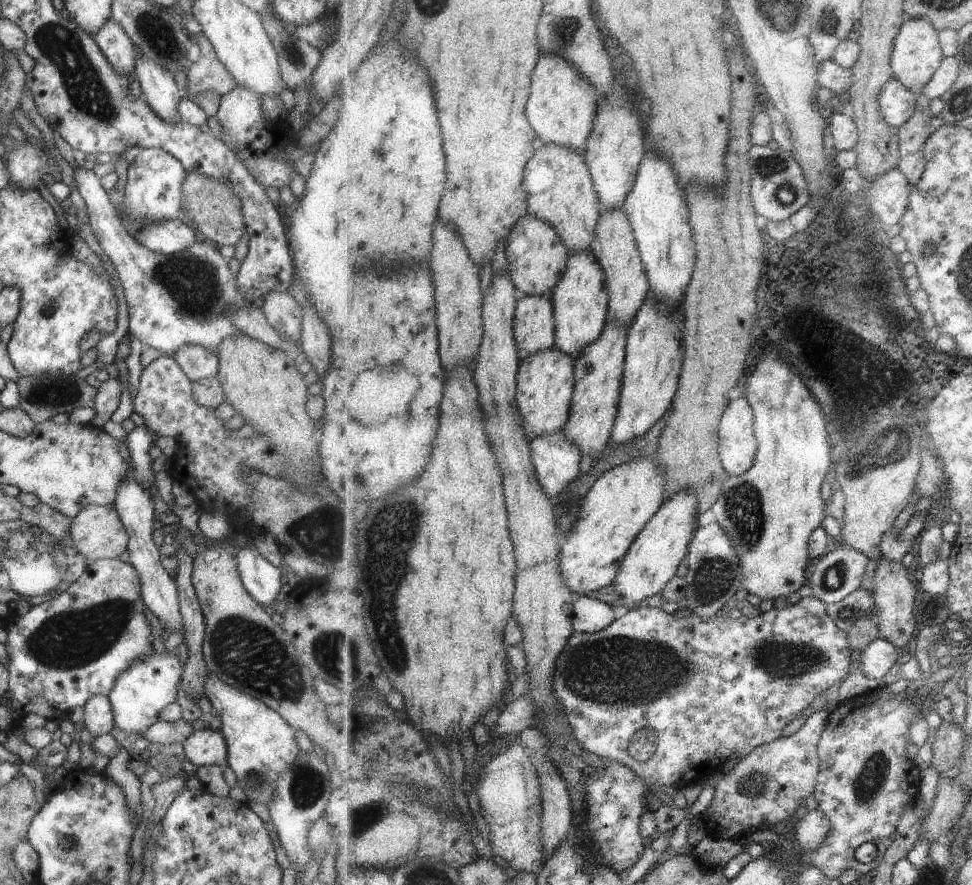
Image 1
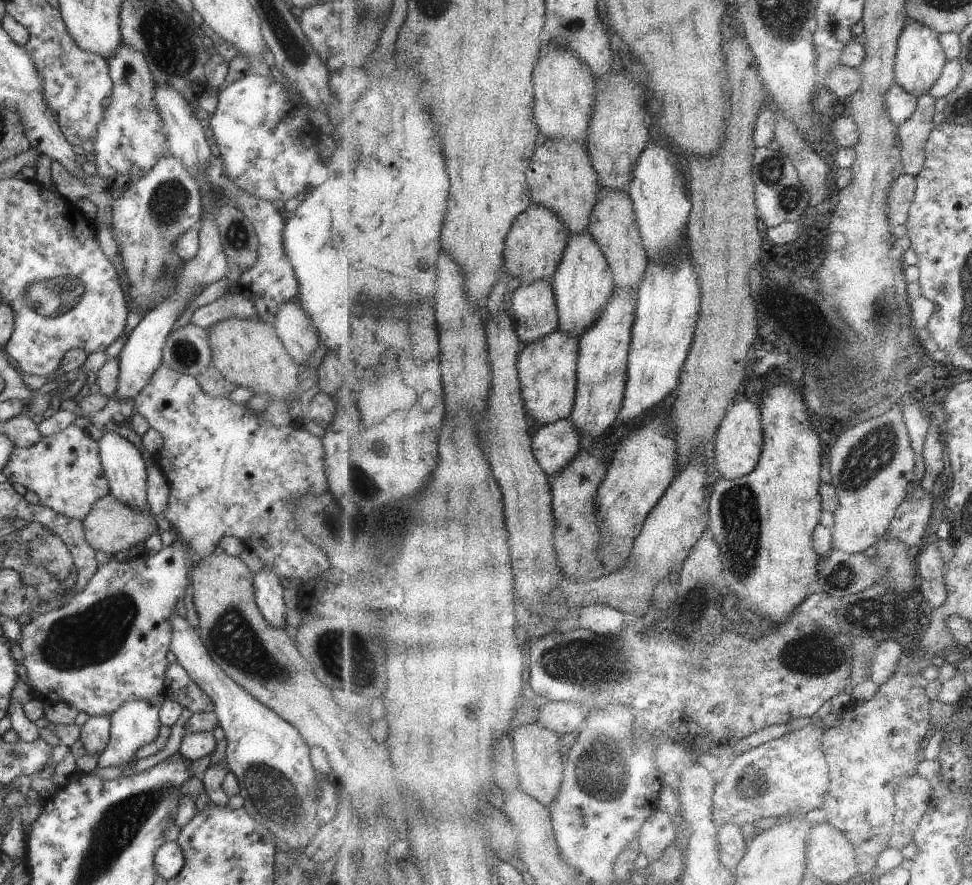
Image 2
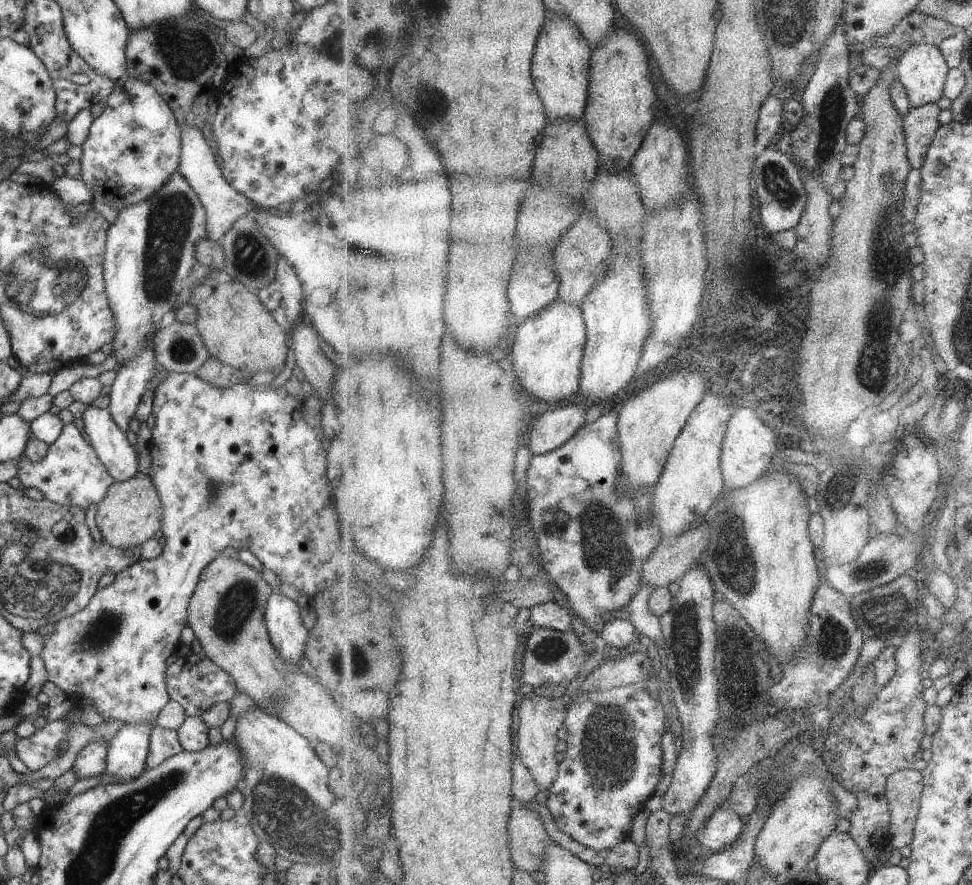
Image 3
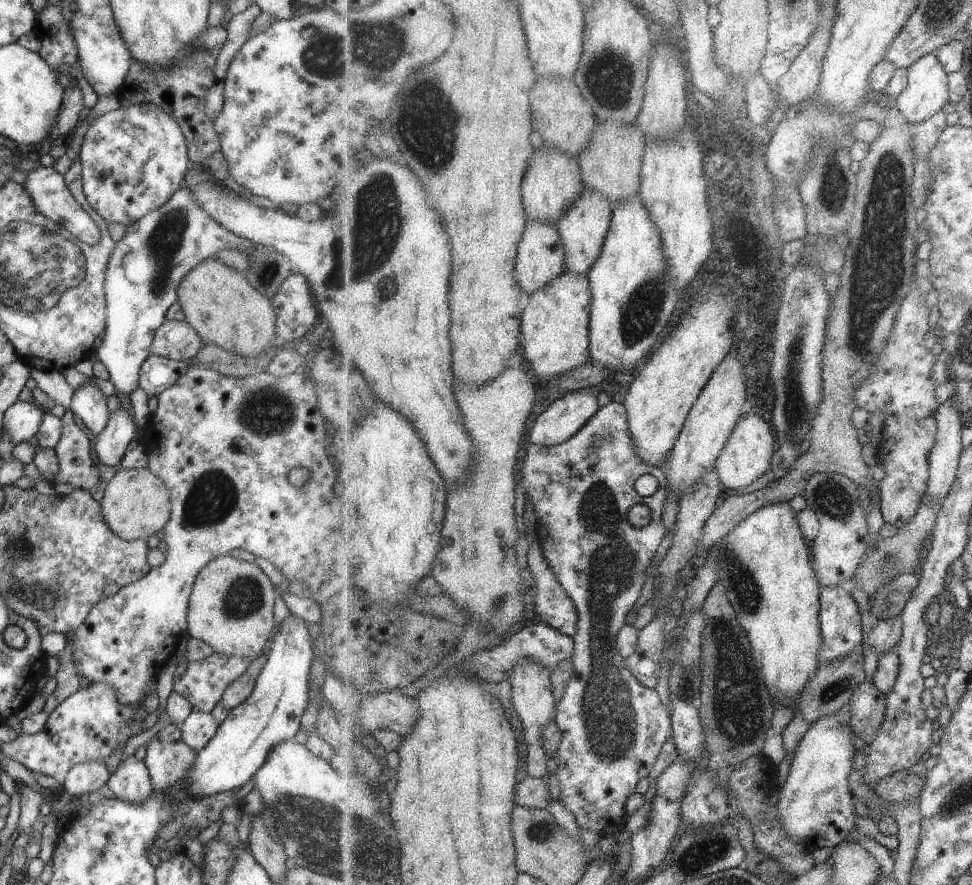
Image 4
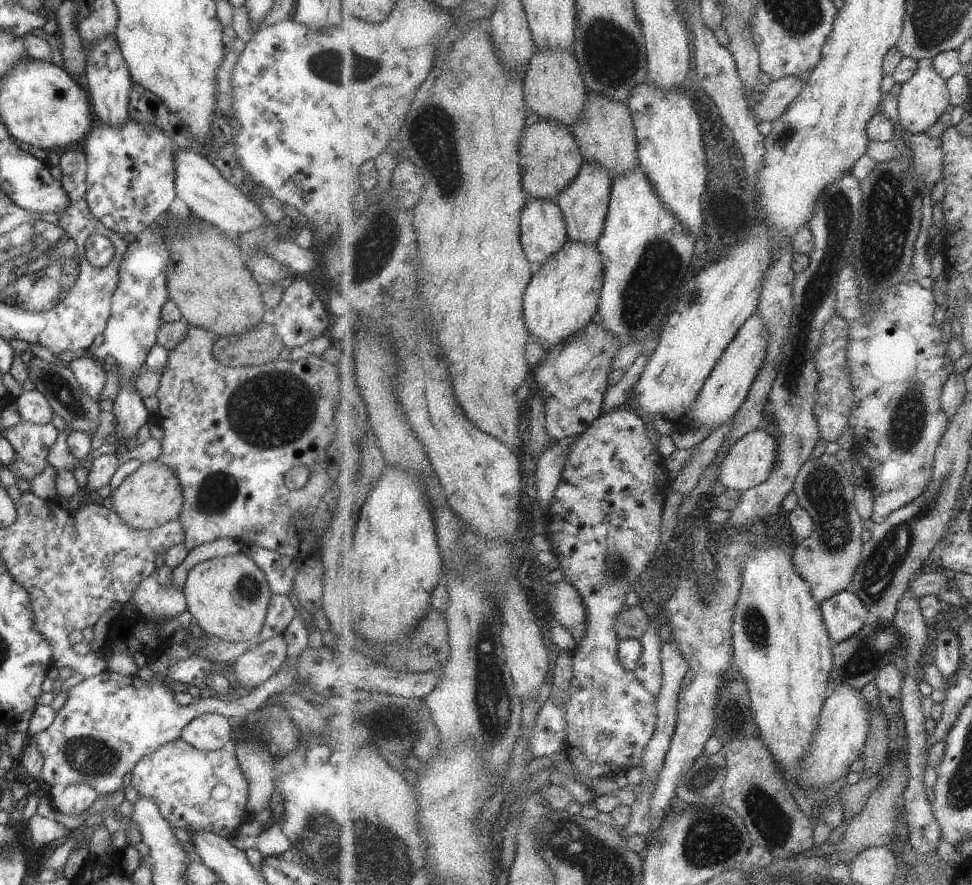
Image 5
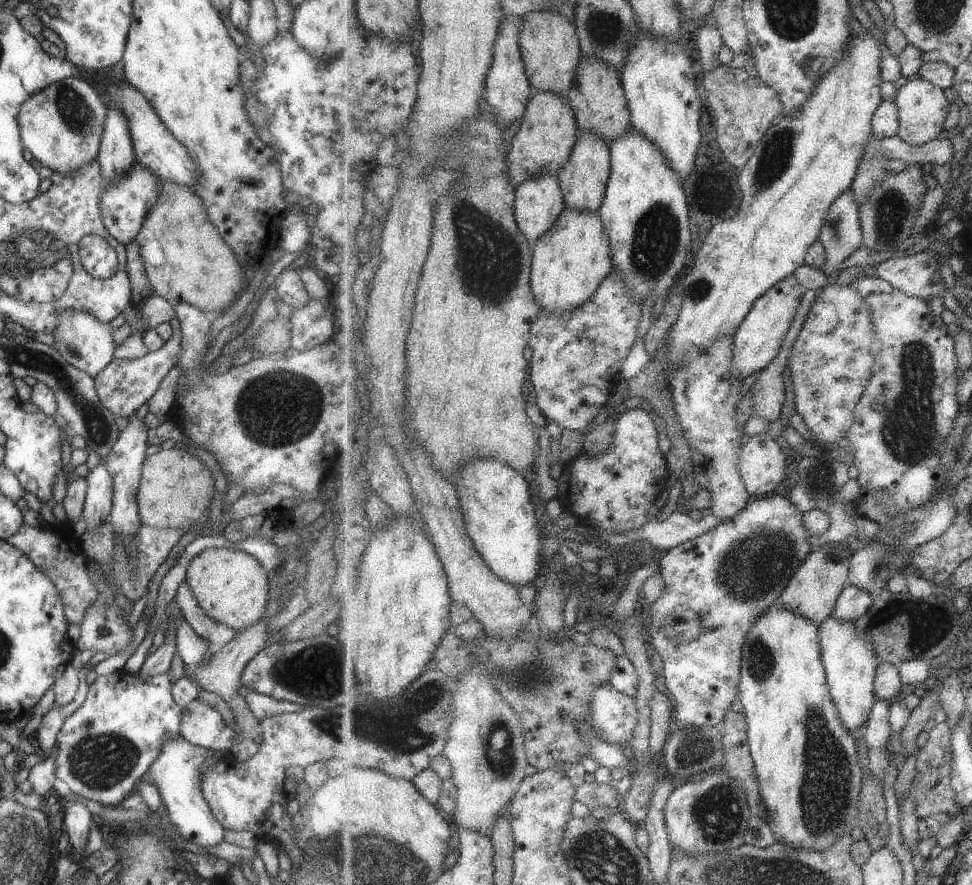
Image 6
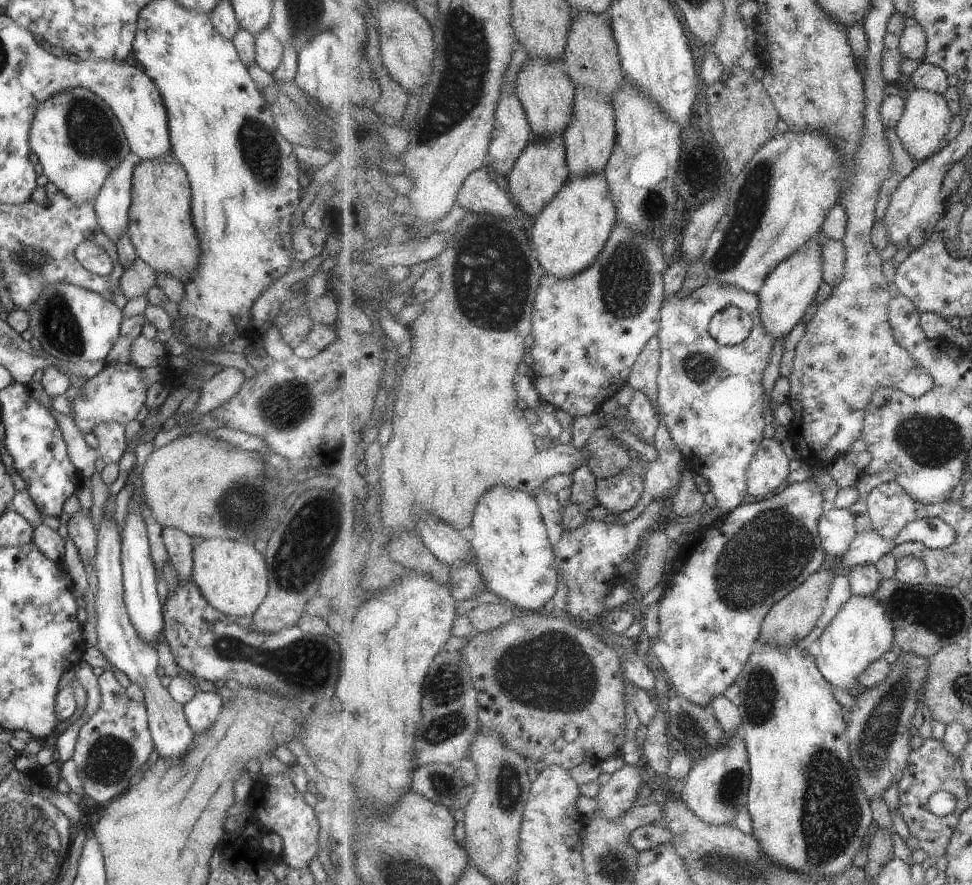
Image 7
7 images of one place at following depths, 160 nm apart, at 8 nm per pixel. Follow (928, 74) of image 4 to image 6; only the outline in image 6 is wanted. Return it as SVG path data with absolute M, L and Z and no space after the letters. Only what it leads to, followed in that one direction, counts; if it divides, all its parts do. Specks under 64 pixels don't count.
M911 78L900 87L895 101L900 112L900 131L898 135L901 140L911 146L924 145L944 135L944 122L948 119L951 106L949 93L923 78Z

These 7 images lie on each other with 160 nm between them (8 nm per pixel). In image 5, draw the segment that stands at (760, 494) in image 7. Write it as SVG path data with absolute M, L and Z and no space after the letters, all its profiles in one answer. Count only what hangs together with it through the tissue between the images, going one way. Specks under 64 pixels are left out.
M765 430L747 433L724 456L719 481L727 488L747 492L769 480L777 456L777 440Z

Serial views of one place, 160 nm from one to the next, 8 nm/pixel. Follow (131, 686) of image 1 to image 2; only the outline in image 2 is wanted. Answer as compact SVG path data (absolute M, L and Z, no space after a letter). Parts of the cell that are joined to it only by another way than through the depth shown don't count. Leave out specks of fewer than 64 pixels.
M127 700L123 702L113 714L110 715L111 726L108 742L103 752L97 760L98 768L119 767L122 768L126 763L133 759L135 750L139 750L141 746L152 742L159 734L159 718L161 702L155 700Z

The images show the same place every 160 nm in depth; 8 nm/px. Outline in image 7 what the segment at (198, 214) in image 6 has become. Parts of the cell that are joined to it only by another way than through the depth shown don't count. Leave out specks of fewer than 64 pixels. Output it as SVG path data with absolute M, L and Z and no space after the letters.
M165 153L160 157L147 160L139 159L133 167L130 188L130 205L126 233L135 249L137 258L148 264L157 273L167 273L181 282L194 269L199 240L194 231L190 215L190 184L184 168L173 154Z

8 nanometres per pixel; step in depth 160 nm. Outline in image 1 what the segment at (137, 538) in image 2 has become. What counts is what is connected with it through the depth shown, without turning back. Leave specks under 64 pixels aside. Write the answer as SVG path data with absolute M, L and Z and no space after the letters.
M91 504L77 512L71 518L68 538L86 564L98 559L120 558L128 544L123 524L111 504Z

